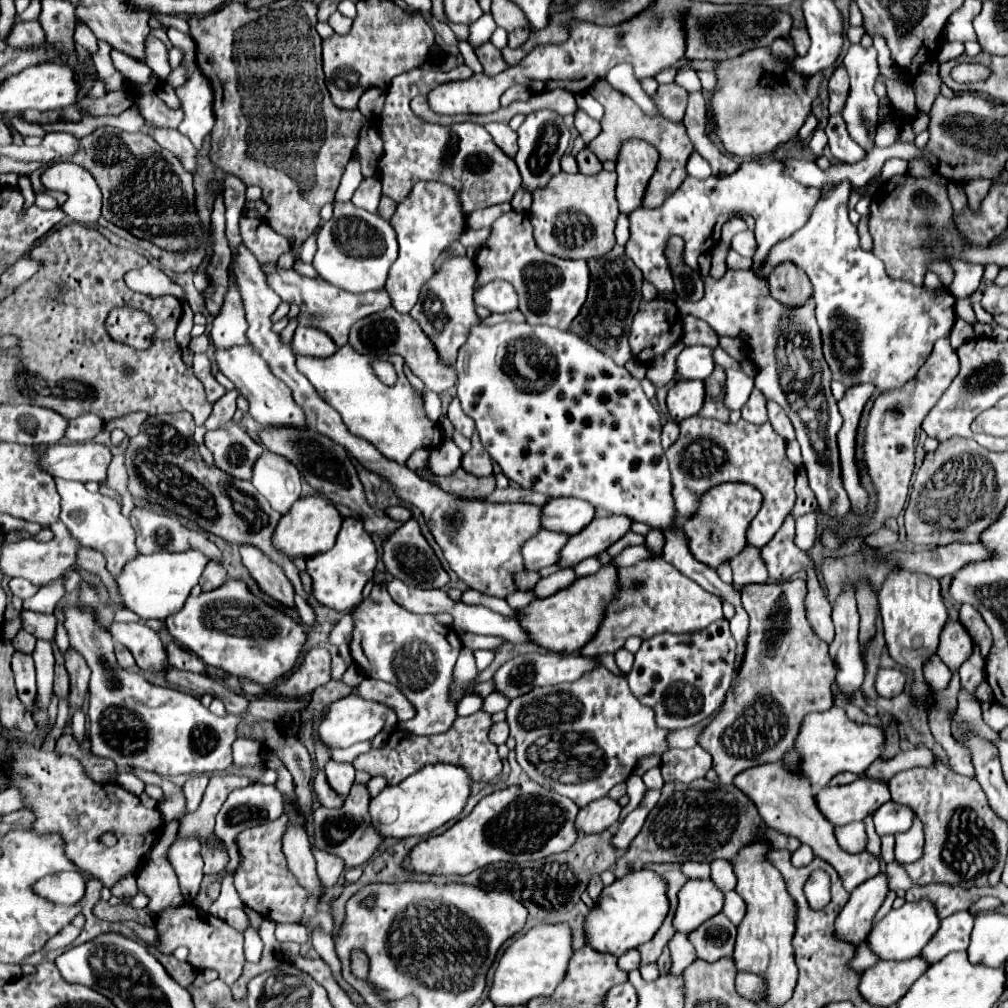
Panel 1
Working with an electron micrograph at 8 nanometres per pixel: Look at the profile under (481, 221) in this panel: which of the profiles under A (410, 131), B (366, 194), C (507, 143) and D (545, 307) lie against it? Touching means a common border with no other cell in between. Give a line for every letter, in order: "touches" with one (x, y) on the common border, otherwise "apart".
A: touches (488, 206)
B: apart
C: apart
D: touches (498, 217)

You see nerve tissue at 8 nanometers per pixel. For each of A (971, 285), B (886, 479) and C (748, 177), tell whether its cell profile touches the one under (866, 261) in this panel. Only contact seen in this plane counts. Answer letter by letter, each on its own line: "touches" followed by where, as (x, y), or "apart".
A: touches (952, 293)
B: touches (919, 369)
C: touches (788, 237)

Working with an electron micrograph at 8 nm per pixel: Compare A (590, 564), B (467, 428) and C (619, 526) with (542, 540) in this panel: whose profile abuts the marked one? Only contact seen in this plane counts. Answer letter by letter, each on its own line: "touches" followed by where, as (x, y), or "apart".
A: apart
B: apart
C: touches (561, 548)

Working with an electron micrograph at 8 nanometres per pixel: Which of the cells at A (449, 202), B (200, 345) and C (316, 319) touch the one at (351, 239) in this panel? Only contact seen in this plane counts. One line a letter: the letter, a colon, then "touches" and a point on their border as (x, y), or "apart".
A: touches (397, 252)
B: apart
C: touches (346, 289)

